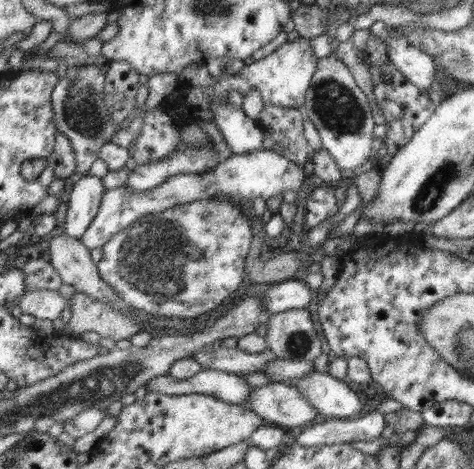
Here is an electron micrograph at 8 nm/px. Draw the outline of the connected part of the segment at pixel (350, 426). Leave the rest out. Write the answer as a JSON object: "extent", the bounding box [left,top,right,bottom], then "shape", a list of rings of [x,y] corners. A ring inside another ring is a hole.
{"extent":[292,411,387,446],"shape":[[[372,411],[367,415],[357,416],[356,418],[332,418],[324,423],[316,423],[312,427],[307,427],[299,434],[292,443],[297,442],[302,446],[318,446],[324,444],[338,444],[339,442],[372,442],[381,435],[387,435],[386,420],[384,413]]]}

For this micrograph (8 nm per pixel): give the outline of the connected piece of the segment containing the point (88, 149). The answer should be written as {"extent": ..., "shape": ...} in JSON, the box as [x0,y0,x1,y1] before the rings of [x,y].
{"extent":[51,63,118,174],"shape":[[[105,63],[68,67],[66,78],[62,78],[51,92],[53,121],[58,131],[70,139],[76,153],[75,172],[88,174],[92,163],[98,159],[100,149],[110,143],[118,125],[112,120],[104,102]]]}

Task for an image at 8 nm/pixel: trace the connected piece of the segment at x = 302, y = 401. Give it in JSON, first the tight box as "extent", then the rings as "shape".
{"extent":[245,382,318,428],"shape":[[[272,382],[262,387],[254,387],[245,400],[247,409],[261,416],[267,424],[278,427],[296,428],[312,424],[318,411],[307,398],[289,382]]]}

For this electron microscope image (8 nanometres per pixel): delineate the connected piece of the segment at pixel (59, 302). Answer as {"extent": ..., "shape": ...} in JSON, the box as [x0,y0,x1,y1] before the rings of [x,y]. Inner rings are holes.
{"extent":[18,290,67,321],"shape":[[[36,290],[36,292],[25,292],[21,295],[18,305],[23,314],[52,321],[62,314],[67,307],[67,302],[58,291]]]}

